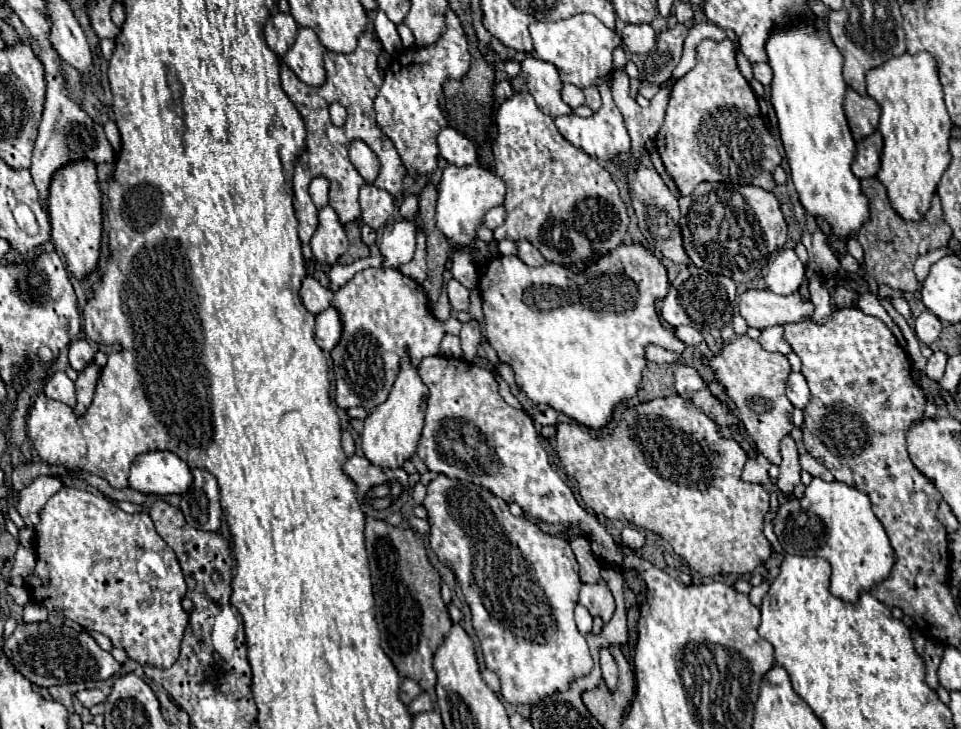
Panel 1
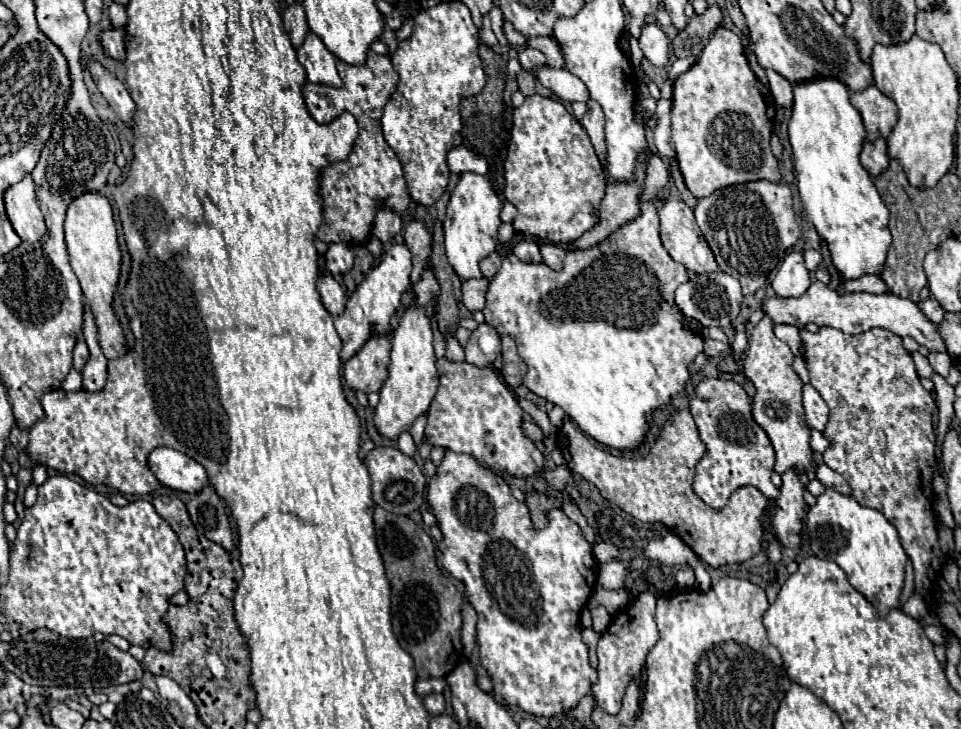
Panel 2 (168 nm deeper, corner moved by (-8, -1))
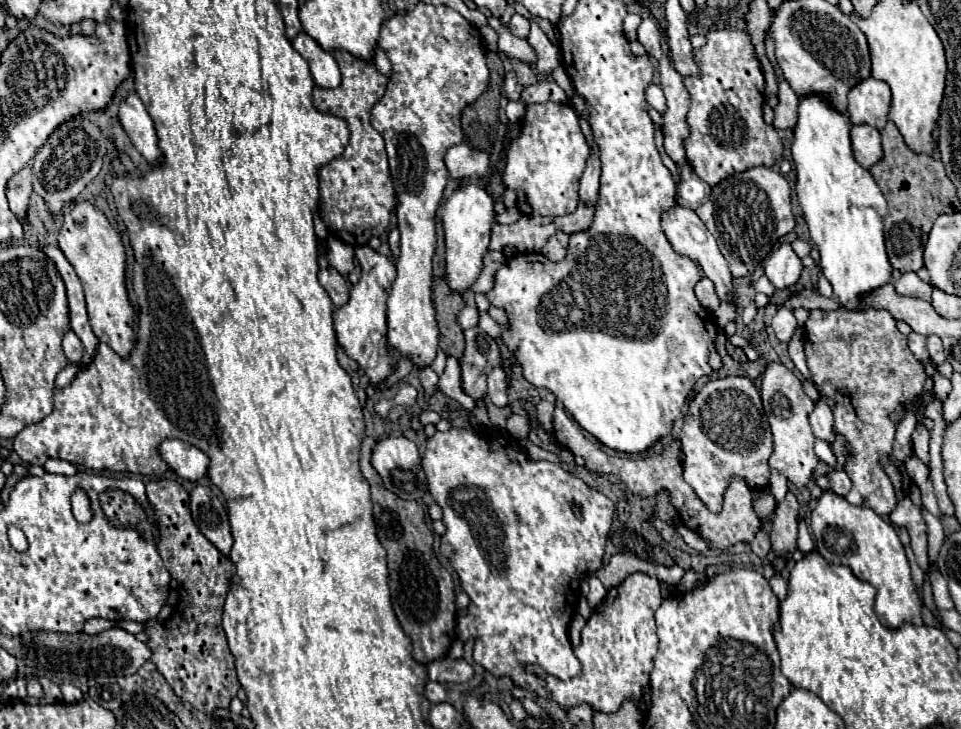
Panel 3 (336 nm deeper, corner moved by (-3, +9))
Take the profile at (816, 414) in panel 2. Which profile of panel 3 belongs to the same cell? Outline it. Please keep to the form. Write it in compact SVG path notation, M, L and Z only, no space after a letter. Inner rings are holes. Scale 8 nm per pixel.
M817 402L815 404L815 410L811 412L809 422L811 422L811 428L813 428L815 438L819 438L819 440L823 440L827 444L833 444L835 442L833 412L831 412L831 408L825 402Z

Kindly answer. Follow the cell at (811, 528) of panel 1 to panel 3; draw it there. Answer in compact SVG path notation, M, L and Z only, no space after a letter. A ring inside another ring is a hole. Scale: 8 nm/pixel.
M823 492L811 512L811 530L815 534L815 548L827 562L849 566L859 580L877 588L875 612L885 626L899 628L905 622L923 626L923 602L911 578L903 544L891 524L887 524L871 508L859 508L833 492Z

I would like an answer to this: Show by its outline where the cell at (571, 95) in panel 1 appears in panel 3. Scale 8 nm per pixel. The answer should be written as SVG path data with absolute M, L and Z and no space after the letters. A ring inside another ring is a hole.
M489 16L489 26L499 34L499 50L505 52L509 58L517 58L517 60L523 60L523 62L529 62L529 64L537 60L537 54L529 46L529 42L513 36L511 30L503 24L501 18Z

